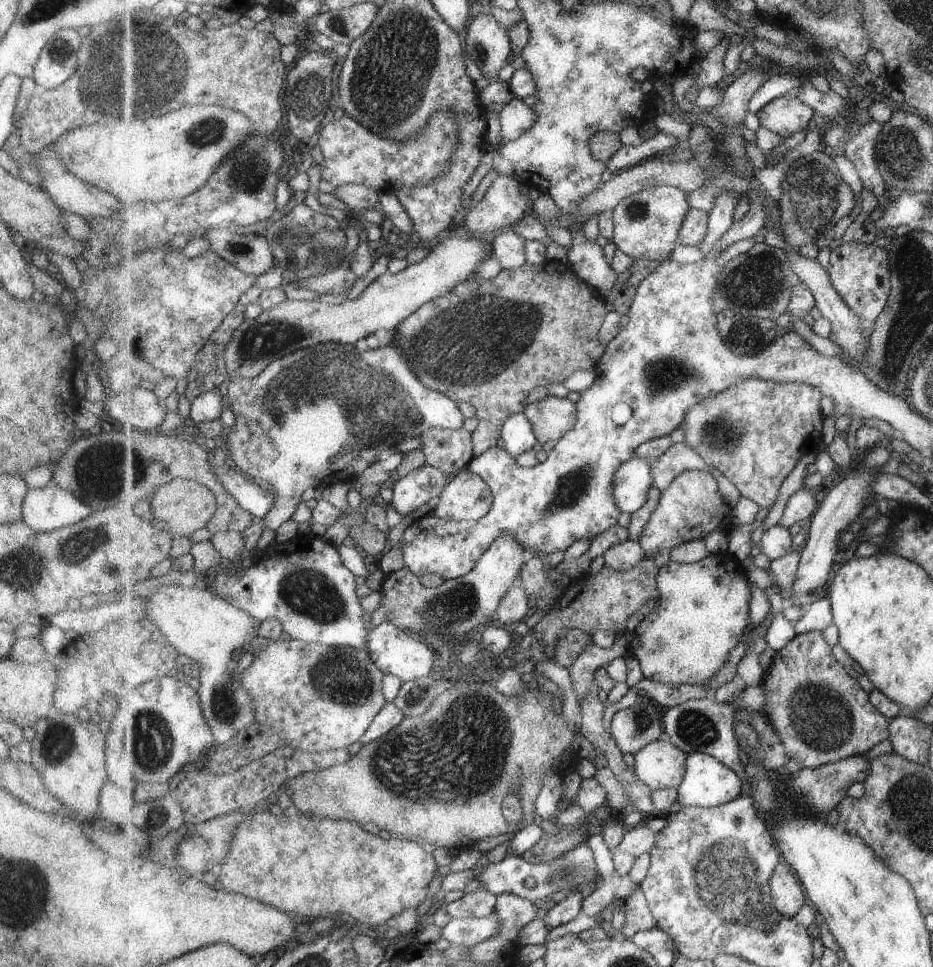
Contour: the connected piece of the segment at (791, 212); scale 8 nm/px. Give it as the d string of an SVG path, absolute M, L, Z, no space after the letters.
M826 151L807 154L790 166L781 184L782 195L778 204L782 210L781 232L786 242L793 244L795 248L807 244L816 246L818 250L829 248L831 240L838 238L835 225L855 208L853 190L841 178L835 160Z

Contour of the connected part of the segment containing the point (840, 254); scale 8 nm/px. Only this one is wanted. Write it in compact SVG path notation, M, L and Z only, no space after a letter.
M857 242L857 246L837 246L830 250L826 268L835 290L841 294L845 304L861 319L876 321L892 292L892 267L889 266L889 250L872 244Z

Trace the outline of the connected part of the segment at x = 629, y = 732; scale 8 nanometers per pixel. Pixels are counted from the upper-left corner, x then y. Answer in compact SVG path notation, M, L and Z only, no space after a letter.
M650 698L638 699L633 705L619 710L611 722L612 734L624 754L637 754L651 742L666 737L663 712Z

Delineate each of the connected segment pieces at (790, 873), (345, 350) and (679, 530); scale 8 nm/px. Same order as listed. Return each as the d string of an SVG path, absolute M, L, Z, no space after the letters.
M785 860L780 862L773 873L771 892L773 906L783 916L789 916L789 918L793 918L803 908L803 905L810 904L799 876Z
M397 328L387 336L385 342L381 342L379 347L373 350L367 348L365 338L357 340L357 342L352 345L343 345L339 344L339 342L325 342L295 351L290 355L279 358L279 360L275 360L275 362L269 364L269 368L264 370L261 376L257 376L257 378L236 378L229 380L227 395L230 400L230 408L235 416L235 425L227 432L225 447L228 450L229 461L234 468L243 471L247 476L258 477L266 481L268 486L273 486L276 489L277 503L270 512L263 517L267 522L267 528L271 528L271 530L281 528L281 526L295 514L297 504L300 502L299 498L301 498L301 494L303 494L305 490L309 490L309 488L315 490L323 489L329 486L329 484L335 484L335 482L339 482L340 480L349 480L358 475L365 475L371 466L380 460L379 456L381 456L383 452L395 452L397 446L399 446L403 440L420 437L425 430L429 430L430 428L463 429L465 417L463 417L463 412L459 410L459 404L446 394L431 390L428 386L425 386L424 382L421 382L421 378L413 372L413 366L411 366L411 362L407 360L407 356L403 354L403 350L393 344L395 332L397 332Z
M689 470L682 472L671 486L662 492L657 510L653 512L645 532L641 536L647 557L656 557L663 548L673 549L679 544L693 540L703 540L705 534L724 531L729 534L732 526L732 510L725 502L717 480L709 470Z

